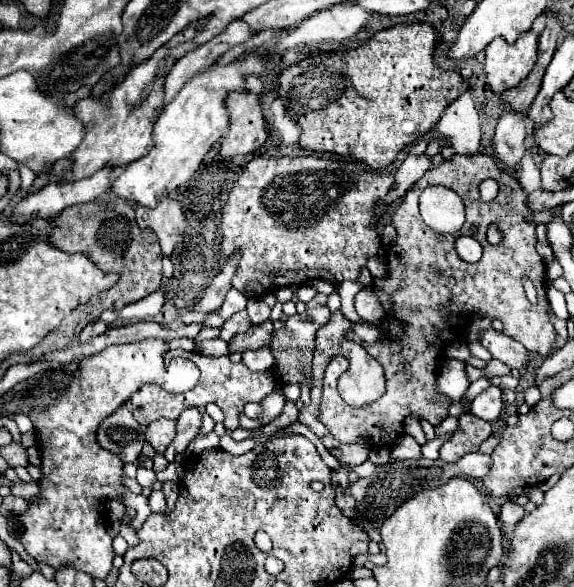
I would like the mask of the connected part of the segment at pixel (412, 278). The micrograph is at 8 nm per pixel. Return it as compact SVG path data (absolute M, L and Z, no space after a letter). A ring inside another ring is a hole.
M453 155L445 159L439 167L431 167L411 191L405 193L391 223L397 231L397 241L389 249L389 277L373 279L377 297L385 307L389 317L403 319L407 323L403 339L391 339L389 343L369 345L361 341L353 331L347 331L347 339L359 343L385 371L387 391L365 407L347 405L337 393L337 379L349 367L345 357L331 357L325 369L323 379L323 397L319 405L319 419L331 431L331 435L341 443L353 443L367 437L375 445L393 445L395 439L403 433L403 419L407 415L427 419L431 425L439 425L447 417L447 407L451 399L437 395L435 377L437 377L437 357L446 340L459 341L464 338L461 330L467 329L467 313L479 311L483 317L501 319L503 331L523 343L531 355L549 357L557 339L555 327L547 313L545 297L545 263L535 249L535 223L531 221L533 211L527 205L527 193L515 177L499 169L497 161L491 155ZM487 177L493 177L499 183L497 199L485 203L479 199L479 183ZM443 185L461 195L465 203L467 223L459 233L441 235L431 231L419 215L419 193L425 187ZM491 223L497 223L503 233L501 245L489 245L485 231ZM477 225L473 237L483 245L483 257L477 263L463 261L455 251L455 241L461 235L471 235L469 227ZM523 279L533 281L537 289L537 305L531 305L525 297Z

